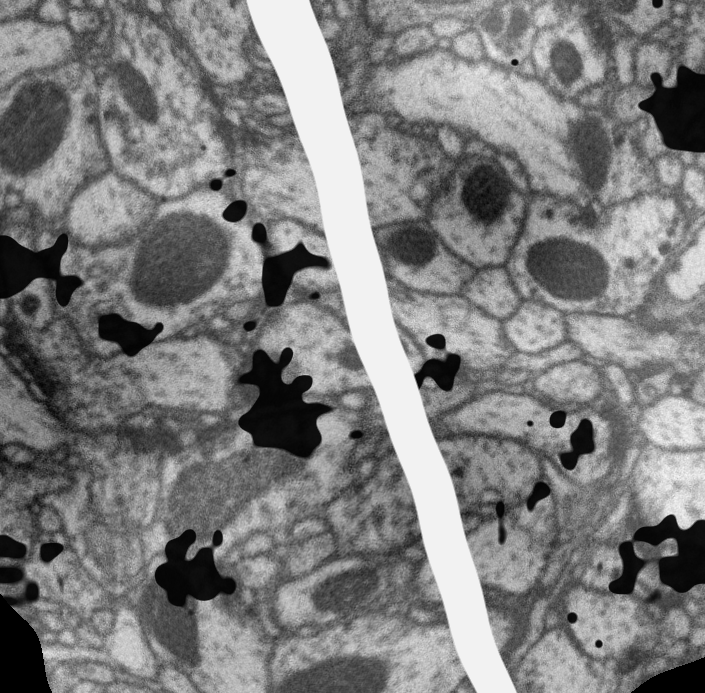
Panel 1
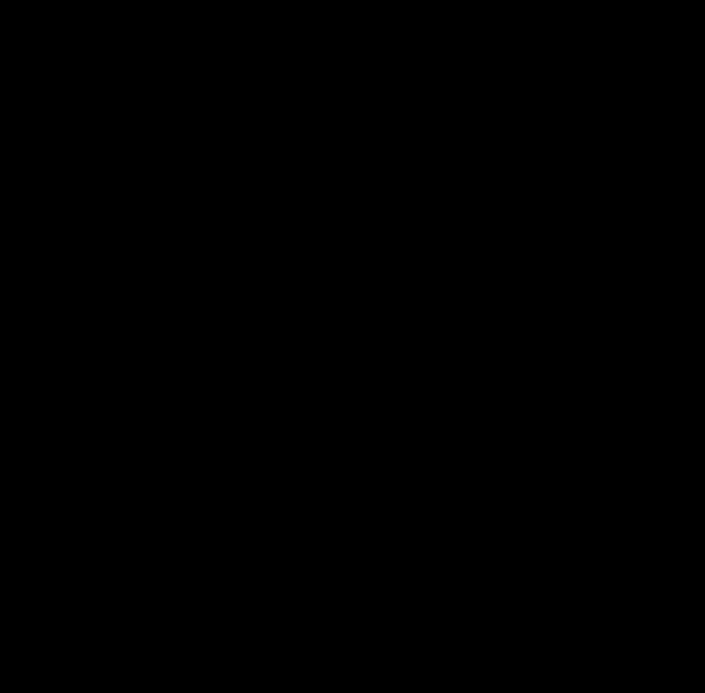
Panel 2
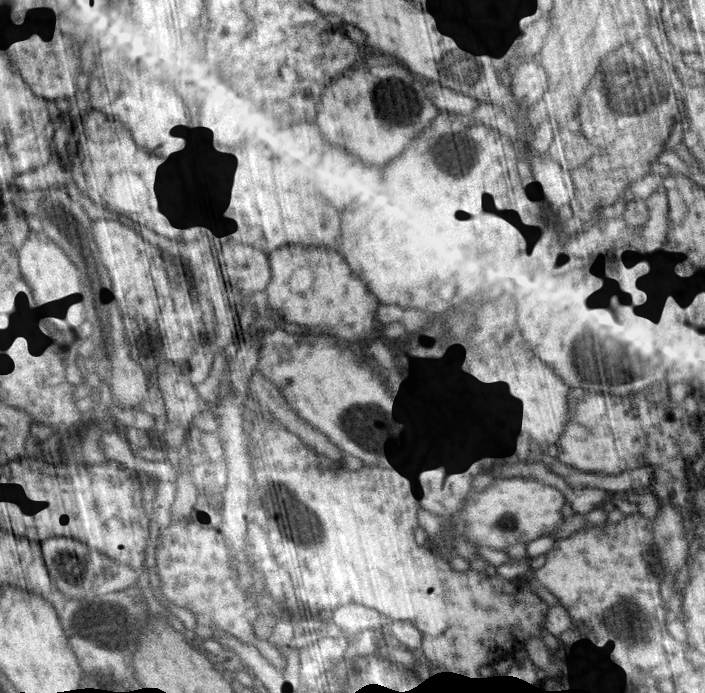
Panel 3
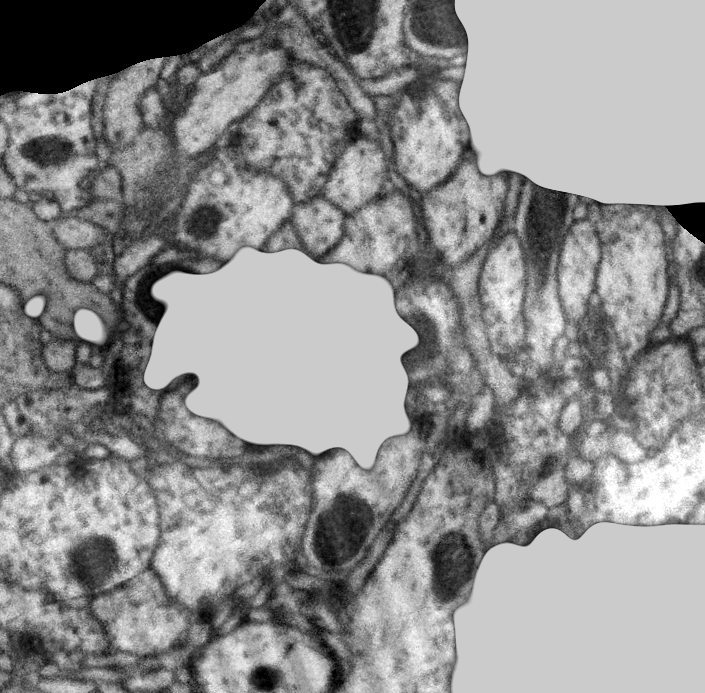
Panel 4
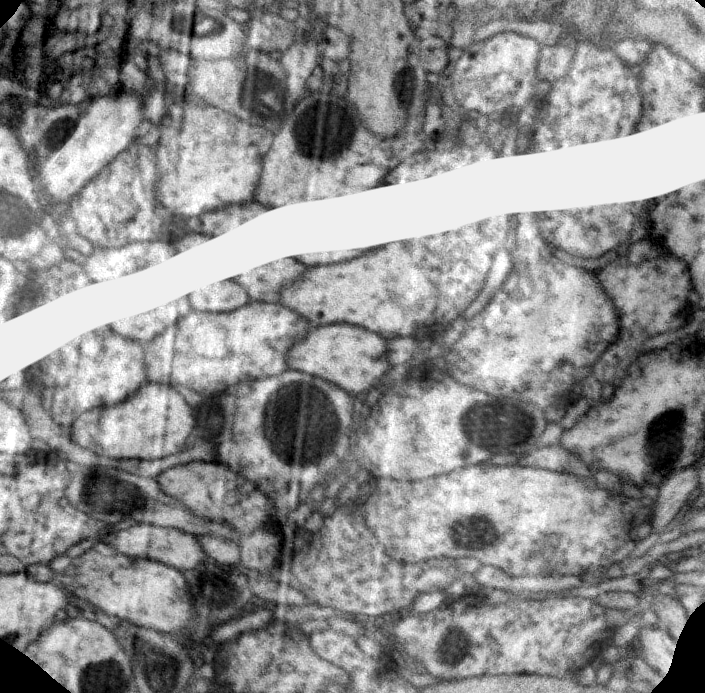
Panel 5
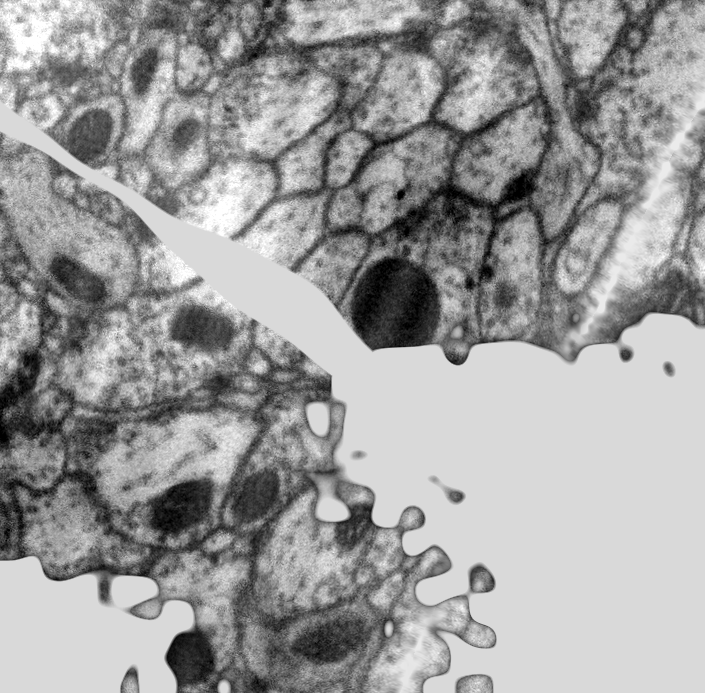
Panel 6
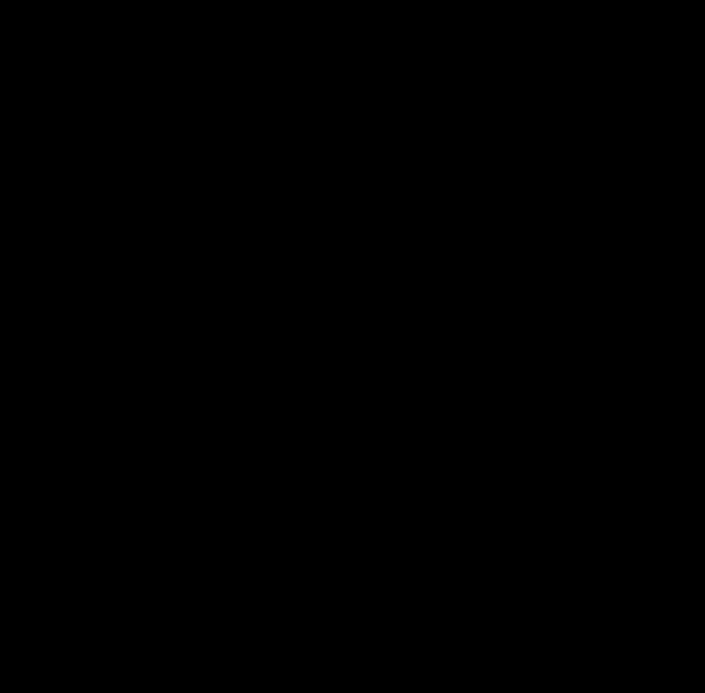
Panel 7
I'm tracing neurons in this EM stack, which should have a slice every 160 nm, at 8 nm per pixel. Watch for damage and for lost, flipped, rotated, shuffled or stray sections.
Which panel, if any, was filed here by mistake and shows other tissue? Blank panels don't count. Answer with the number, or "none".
none

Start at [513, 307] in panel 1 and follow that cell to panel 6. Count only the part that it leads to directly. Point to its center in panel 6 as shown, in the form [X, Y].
[351, 148]

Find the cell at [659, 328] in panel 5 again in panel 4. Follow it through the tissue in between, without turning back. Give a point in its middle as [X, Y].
[141, 617]

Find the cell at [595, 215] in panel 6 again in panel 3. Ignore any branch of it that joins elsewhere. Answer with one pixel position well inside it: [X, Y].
[54, 282]

